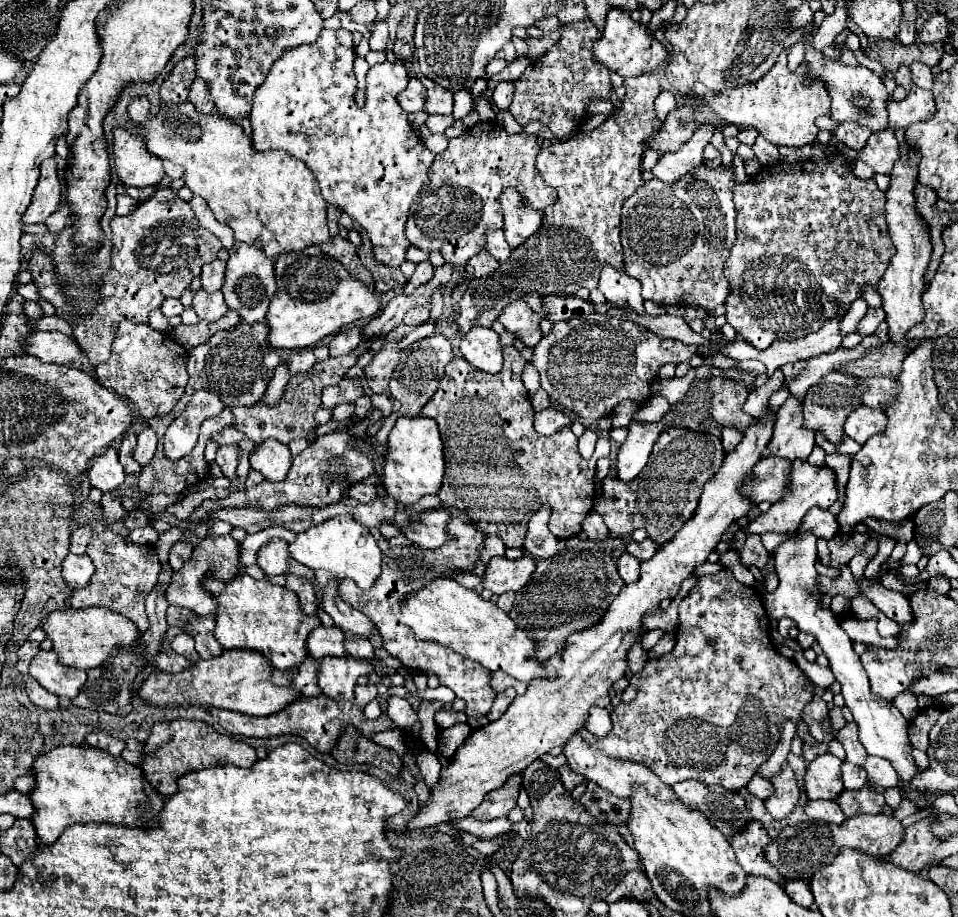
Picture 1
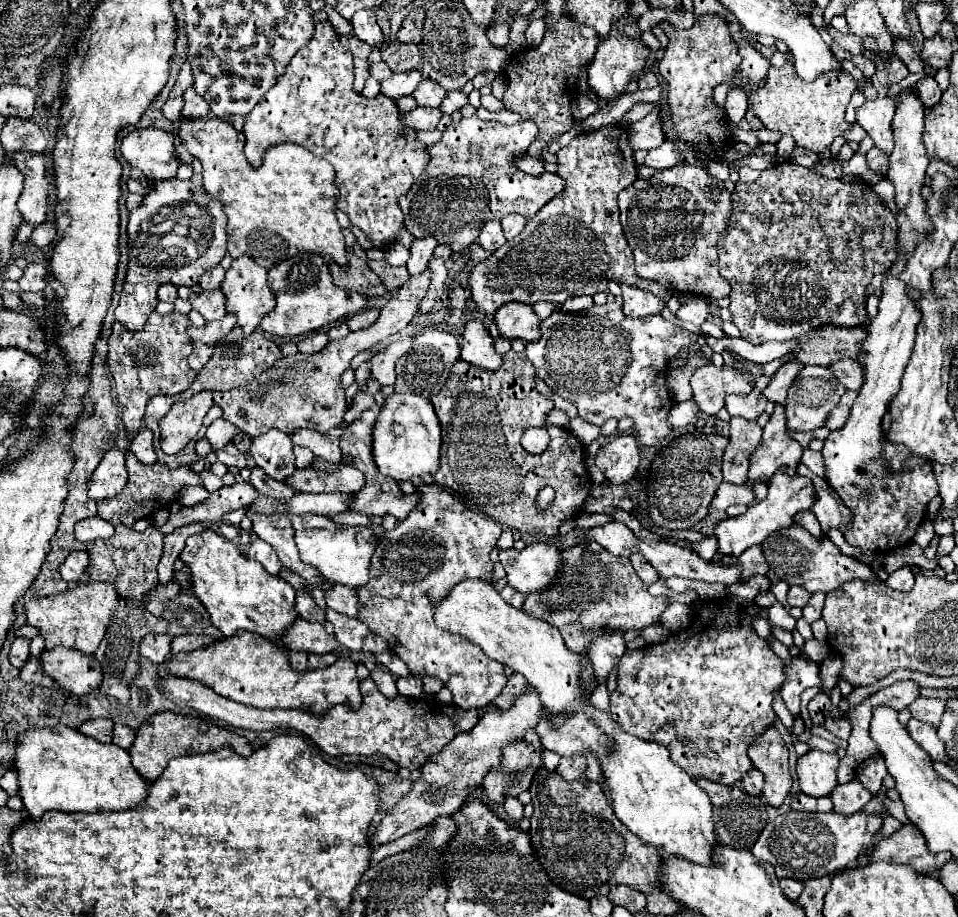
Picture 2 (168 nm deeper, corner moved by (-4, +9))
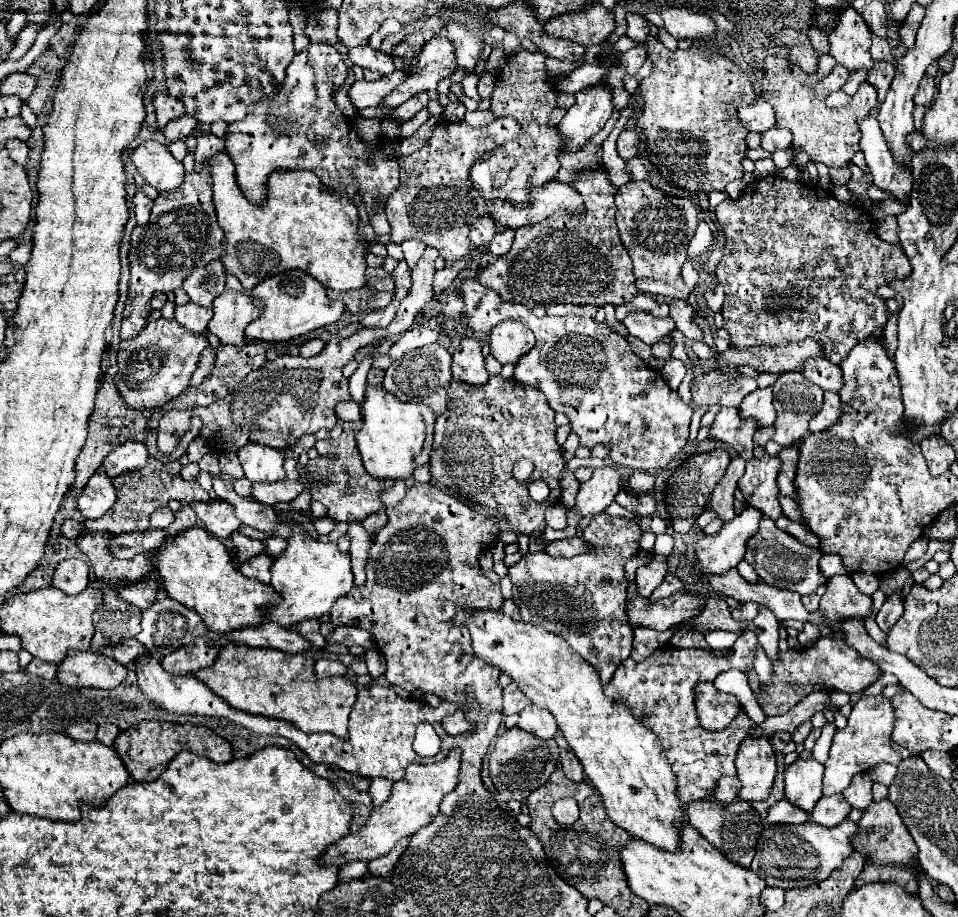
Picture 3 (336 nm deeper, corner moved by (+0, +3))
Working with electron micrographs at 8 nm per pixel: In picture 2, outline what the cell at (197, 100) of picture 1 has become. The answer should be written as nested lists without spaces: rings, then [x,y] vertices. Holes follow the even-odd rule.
[[[187,88],[183,94],[183,110],[181,110],[181,118],[205,118],[209,114],[209,104],[195,94],[193,88]]]

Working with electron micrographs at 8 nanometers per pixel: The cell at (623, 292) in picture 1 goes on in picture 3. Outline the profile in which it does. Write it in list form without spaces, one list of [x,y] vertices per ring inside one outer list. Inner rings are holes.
[[[629,312],[623,320],[623,326],[631,336],[637,336],[645,344],[653,346],[663,336],[671,334],[671,330],[675,328],[675,322],[669,316],[659,318],[659,316],[653,316],[651,312]]]

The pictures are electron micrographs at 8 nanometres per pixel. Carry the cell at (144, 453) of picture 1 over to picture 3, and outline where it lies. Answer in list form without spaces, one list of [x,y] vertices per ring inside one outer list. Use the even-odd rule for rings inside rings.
[[[127,442],[127,444],[121,444],[119,448],[115,448],[103,460],[103,468],[111,478],[115,478],[119,474],[143,468],[147,464],[147,460],[149,460],[149,454],[147,454],[145,442]]]

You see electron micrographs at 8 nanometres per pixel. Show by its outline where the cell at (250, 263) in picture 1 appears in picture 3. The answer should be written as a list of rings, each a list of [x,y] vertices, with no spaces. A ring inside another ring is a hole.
[[[225,290],[213,302],[213,318],[207,326],[223,344],[233,344],[237,348],[247,344],[245,326],[261,316],[261,310],[253,304],[253,296],[245,292]]]

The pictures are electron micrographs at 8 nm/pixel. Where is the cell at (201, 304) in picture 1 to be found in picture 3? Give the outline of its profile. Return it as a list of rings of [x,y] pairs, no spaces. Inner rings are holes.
[[[193,302],[175,306],[177,322],[183,324],[187,330],[195,332],[195,334],[201,334],[201,332],[207,330],[207,324],[209,324],[211,316],[213,316],[213,308],[205,308],[205,306],[193,304]]]

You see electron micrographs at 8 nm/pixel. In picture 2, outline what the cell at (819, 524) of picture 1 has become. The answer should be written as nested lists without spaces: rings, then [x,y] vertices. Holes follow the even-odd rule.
[[[805,510],[805,512],[797,514],[797,518],[793,518],[793,520],[795,520],[795,524],[801,524],[805,530],[809,530],[813,536],[817,536],[817,538],[823,536],[821,524],[819,524],[819,520],[815,518],[815,514],[811,510]]]

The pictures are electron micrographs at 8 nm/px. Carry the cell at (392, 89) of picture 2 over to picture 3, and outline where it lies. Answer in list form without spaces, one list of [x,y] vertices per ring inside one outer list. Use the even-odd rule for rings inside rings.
[[[395,70],[393,74],[383,76],[375,82],[367,82],[367,80],[355,82],[349,90],[349,98],[353,100],[355,108],[359,108],[359,110],[369,108],[369,106],[379,106],[381,100],[385,100],[393,92],[393,88],[397,88],[401,82],[405,82],[405,78],[407,78],[405,72]]]

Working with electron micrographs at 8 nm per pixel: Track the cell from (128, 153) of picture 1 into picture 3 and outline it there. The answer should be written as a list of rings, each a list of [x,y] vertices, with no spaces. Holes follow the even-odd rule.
[[[155,140],[145,142],[129,152],[129,160],[137,168],[137,172],[145,178],[145,182],[159,192],[177,190],[183,182],[183,164],[173,158],[165,144]]]

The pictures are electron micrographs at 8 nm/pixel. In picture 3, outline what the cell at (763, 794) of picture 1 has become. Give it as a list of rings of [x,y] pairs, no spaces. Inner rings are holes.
[[[725,776],[725,778],[719,780],[719,784],[717,784],[717,792],[715,792],[713,796],[715,796],[719,802],[727,802],[727,804],[729,804],[729,802],[733,802],[733,800],[737,798],[739,788],[741,788],[741,780]]]

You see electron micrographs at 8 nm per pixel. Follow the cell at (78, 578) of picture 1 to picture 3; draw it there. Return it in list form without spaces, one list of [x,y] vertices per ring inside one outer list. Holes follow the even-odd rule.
[[[63,560],[57,564],[53,574],[53,586],[67,592],[79,594],[89,584],[89,566],[83,560]]]

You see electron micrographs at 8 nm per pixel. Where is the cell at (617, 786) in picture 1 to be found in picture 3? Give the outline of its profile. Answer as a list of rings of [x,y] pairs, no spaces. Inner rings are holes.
[[[529,704],[527,708],[521,710],[519,728],[525,732],[531,732],[533,736],[537,736],[541,740],[555,740],[555,736],[559,732],[559,726],[557,726],[553,714],[549,710],[537,708],[533,704]]]

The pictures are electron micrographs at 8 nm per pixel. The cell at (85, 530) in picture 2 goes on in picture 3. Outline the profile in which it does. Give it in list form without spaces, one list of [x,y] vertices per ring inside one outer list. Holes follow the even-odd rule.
[[[65,520],[63,526],[61,526],[61,532],[63,532],[67,538],[77,540],[77,538],[81,538],[81,536],[85,534],[85,528],[83,528],[79,522],[75,522],[75,520]]]

